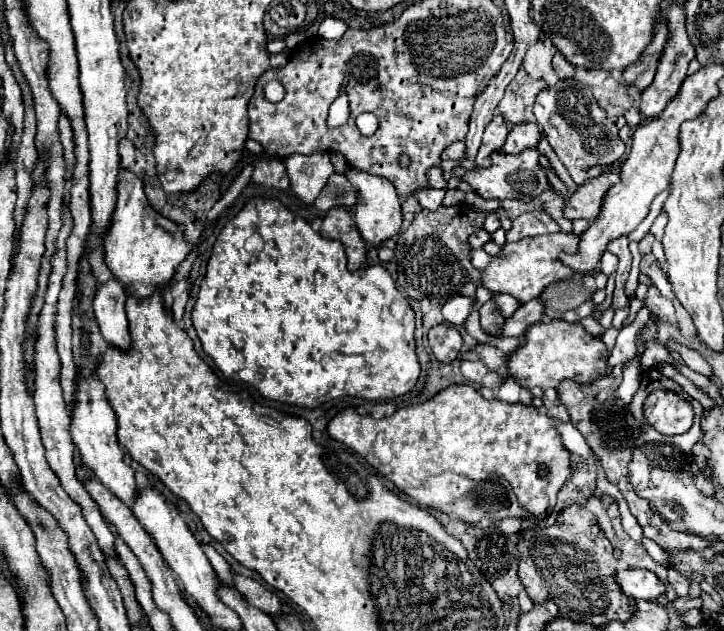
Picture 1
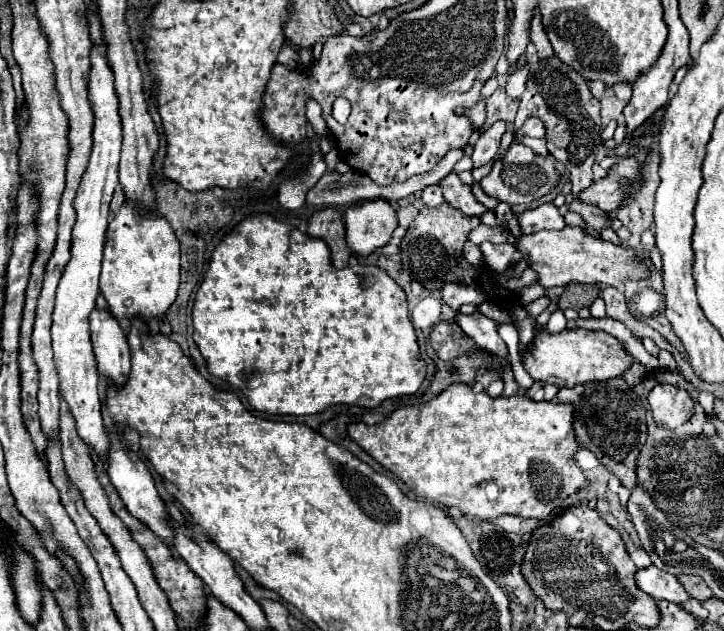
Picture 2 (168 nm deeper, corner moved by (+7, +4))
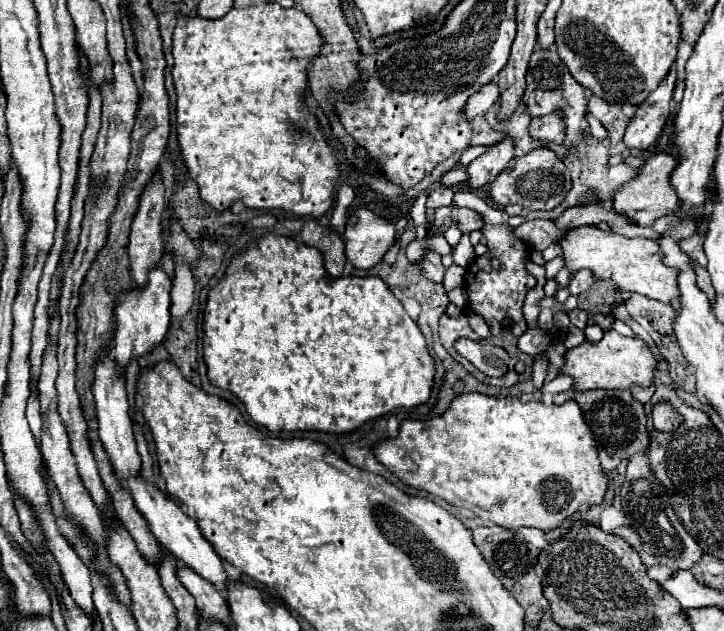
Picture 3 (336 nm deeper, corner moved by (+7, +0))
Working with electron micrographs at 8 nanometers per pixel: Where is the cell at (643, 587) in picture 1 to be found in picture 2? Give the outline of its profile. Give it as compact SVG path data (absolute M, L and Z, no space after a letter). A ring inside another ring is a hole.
M653 565L647 569L639 569L635 579L637 579L639 589L649 593L657 601L665 599L665 601L673 601L677 605L683 605L691 599L691 595L685 591L685 587L681 585L681 581L675 575L661 571Z

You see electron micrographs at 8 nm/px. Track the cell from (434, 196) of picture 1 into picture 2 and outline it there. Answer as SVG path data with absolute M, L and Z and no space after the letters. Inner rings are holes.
M429 185L423 189L423 201L427 207L437 207L441 205L445 199L443 199L443 189L439 185Z

